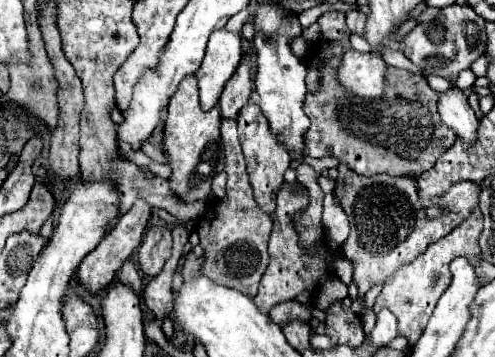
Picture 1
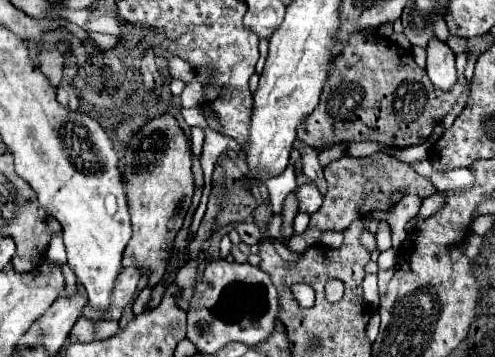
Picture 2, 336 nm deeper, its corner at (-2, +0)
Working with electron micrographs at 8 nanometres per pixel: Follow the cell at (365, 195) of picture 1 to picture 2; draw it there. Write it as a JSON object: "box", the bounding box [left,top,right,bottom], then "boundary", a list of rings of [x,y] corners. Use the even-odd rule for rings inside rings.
{"box":[279,152,437,252],"boundary":[[[381,152],[365,156],[365,158],[343,156],[325,168],[325,180],[327,180],[327,196],[325,196],[325,202],[319,208],[319,212],[315,212],[311,216],[309,228],[303,234],[293,234],[287,240],[283,240],[283,236],[279,236],[281,244],[287,246],[291,252],[303,252],[305,246],[317,244],[321,238],[321,232],[347,230],[353,222],[353,214],[367,214],[369,210],[385,210],[385,212],[393,210],[393,202],[391,202],[393,192],[403,192],[405,196],[417,194],[419,198],[427,198],[437,192],[425,176],[419,176],[413,170],[411,164],[401,162],[395,156],[381,154]]]}

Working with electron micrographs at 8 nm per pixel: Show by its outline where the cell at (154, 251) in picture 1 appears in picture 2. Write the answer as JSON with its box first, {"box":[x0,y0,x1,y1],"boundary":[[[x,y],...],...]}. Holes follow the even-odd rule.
{"box":[109,266,143,320],"boundary":[[[131,266],[131,268],[125,268],[117,282],[115,282],[115,288],[113,288],[113,304],[111,304],[111,312],[109,312],[109,318],[113,320],[119,320],[125,306],[129,302],[133,302],[133,296],[137,292],[137,284],[139,284],[139,278],[141,278],[143,270],[139,266]]]}

